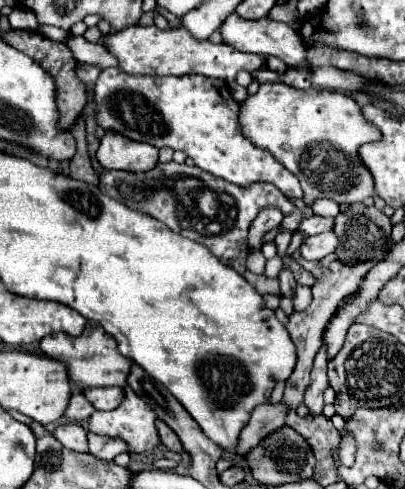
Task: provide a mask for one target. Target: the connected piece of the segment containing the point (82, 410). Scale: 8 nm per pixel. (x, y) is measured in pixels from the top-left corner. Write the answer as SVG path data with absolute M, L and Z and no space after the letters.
M74 392L64 416L70 422L78 422L78 420L84 420L84 418L90 418L92 412L94 412L94 406L86 400L86 396L82 392Z

